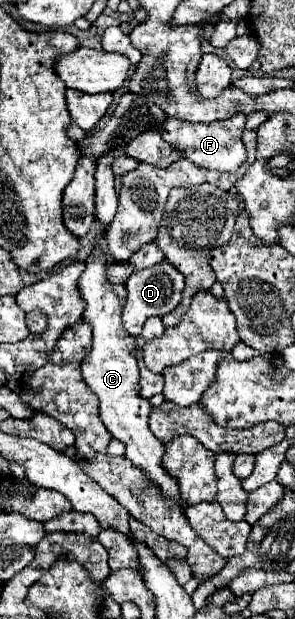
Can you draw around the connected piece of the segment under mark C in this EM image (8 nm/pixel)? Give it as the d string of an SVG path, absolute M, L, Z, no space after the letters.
M94 250L94 254L88 256L86 260L86 270L82 272L78 286L80 294L86 300L86 310L84 310L84 320L92 326L92 350L88 358L82 360L82 374L88 384L88 388L98 396L100 400L100 420L108 428L108 432L124 442L126 454L132 462L132 466L140 468L148 480L162 492L164 498L176 502L178 506L186 508L182 496L180 496L180 484L178 480L168 474L162 466L164 458L164 444L152 434L148 426L148 418L152 412L152 404L148 398L142 398L138 394L138 362L136 362L136 340L124 330L120 314L124 308L124 298L126 298L126 288L110 284L106 280L106 254L100 250Z

